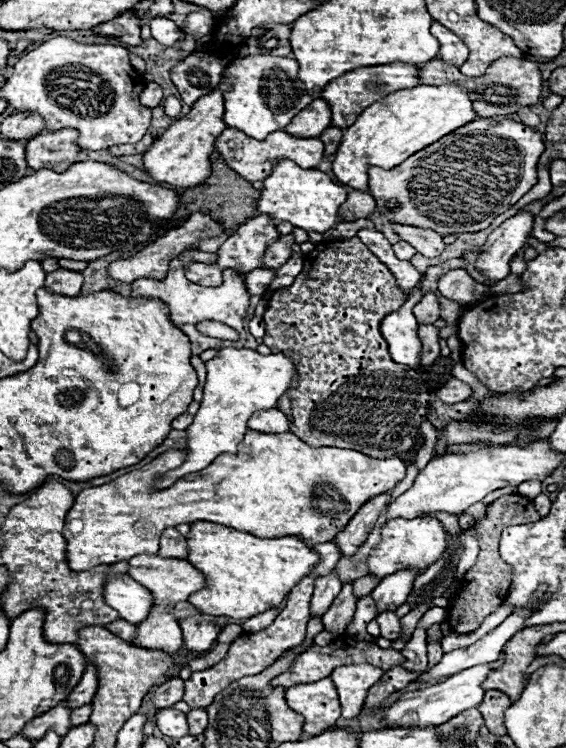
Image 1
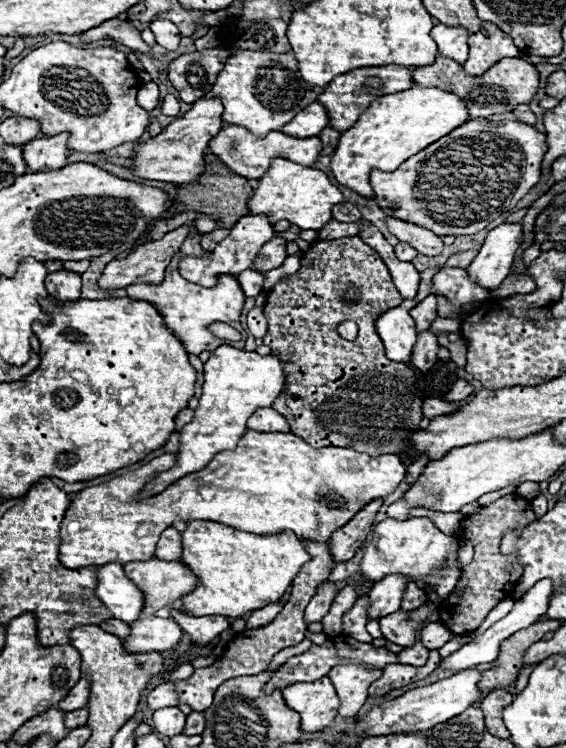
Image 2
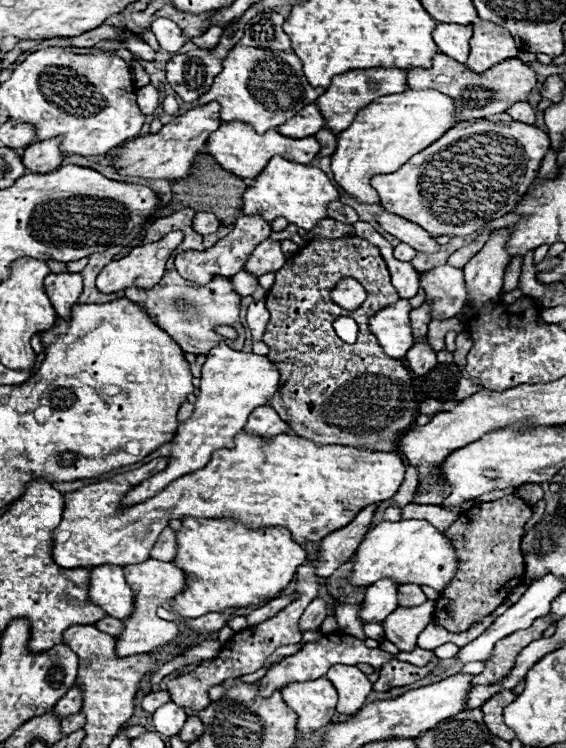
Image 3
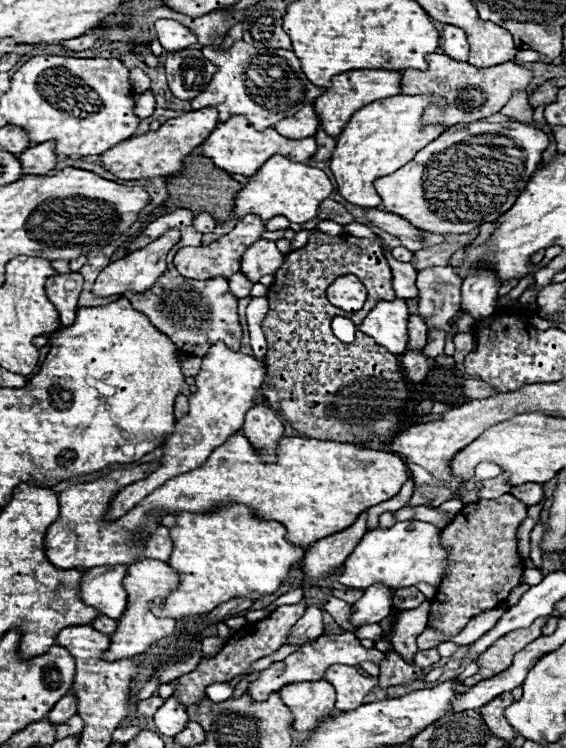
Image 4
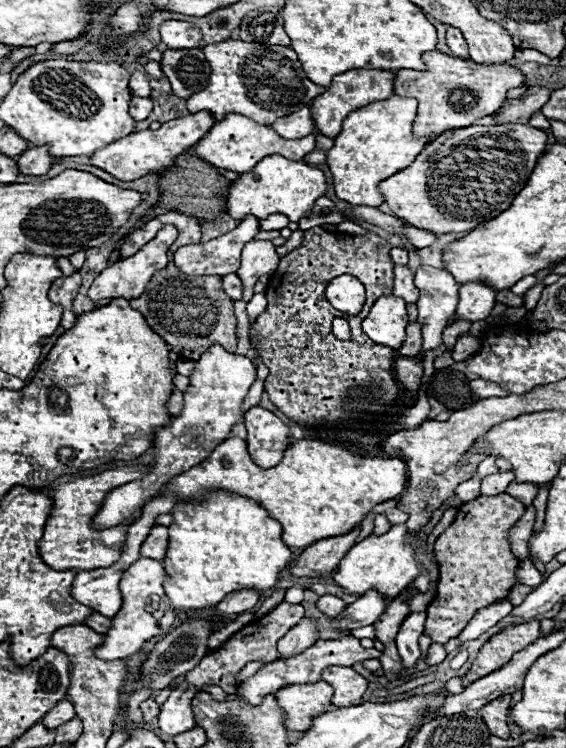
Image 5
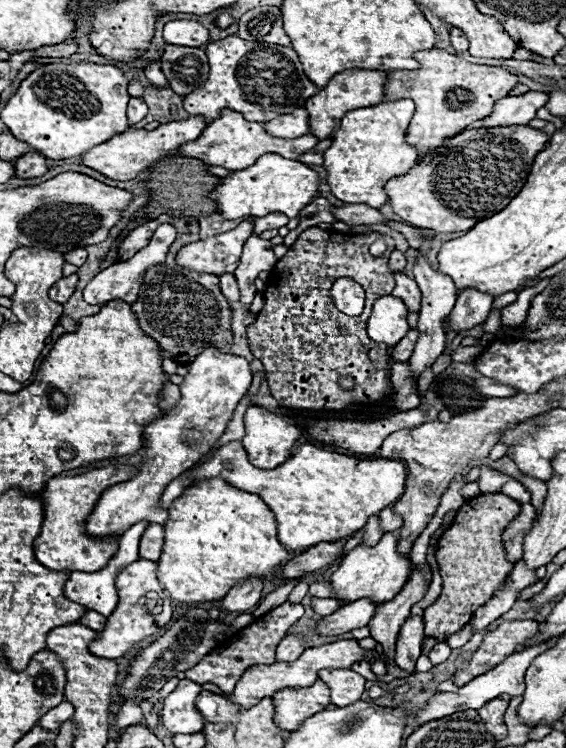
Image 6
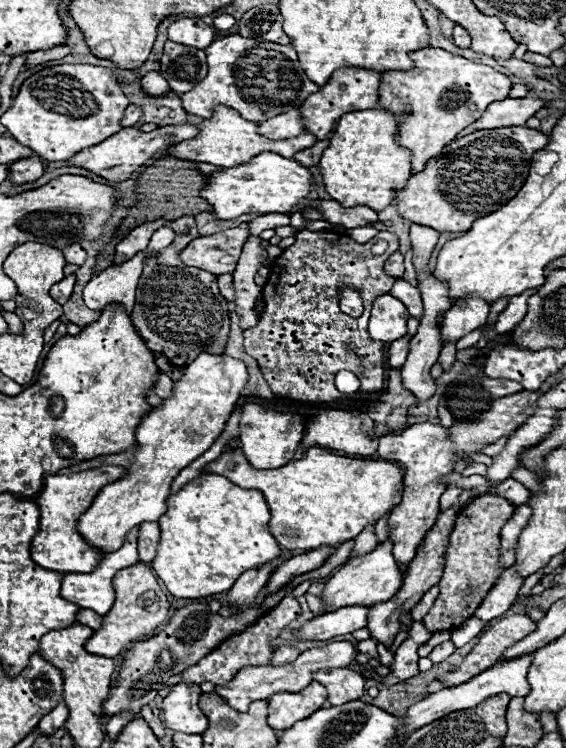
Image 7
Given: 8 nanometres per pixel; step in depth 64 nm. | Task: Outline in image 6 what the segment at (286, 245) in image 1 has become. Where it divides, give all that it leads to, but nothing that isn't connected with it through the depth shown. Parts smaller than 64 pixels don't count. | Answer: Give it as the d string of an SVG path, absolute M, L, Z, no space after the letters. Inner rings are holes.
M252 236L244 244L242 258L240 258L240 264L234 272L234 276L240 286L240 302L246 304L246 308L250 308L250 302L256 296L254 280L258 278L260 272L270 272L276 266L276 260L278 258L272 252L270 240L262 240L258 236Z

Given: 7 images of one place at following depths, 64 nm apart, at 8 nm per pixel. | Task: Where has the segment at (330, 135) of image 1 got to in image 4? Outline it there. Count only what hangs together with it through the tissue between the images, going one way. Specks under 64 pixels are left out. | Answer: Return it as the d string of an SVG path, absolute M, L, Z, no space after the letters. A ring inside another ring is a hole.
M318 130L314 138L318 144L318 152L314 154L314 160L330 160L330 154L334 152L334 146L336 146L336 138L328 136L324 130Z

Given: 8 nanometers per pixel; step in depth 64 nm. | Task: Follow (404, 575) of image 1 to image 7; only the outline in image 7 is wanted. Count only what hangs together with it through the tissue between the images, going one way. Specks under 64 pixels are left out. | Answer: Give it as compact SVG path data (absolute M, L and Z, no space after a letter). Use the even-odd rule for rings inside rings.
M356 604L356 606L344 606L336 612L328 612L318 618L312 618L300 628L298 638L300 640L328 640L332 636L366 628L368 610L370 610L368 606Z

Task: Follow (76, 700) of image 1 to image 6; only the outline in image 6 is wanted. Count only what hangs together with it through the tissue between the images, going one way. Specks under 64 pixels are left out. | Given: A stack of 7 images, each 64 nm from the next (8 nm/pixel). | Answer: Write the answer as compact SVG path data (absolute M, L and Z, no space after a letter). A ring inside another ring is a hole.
M62 702L62 704L58 704L56 708L52 708L48 714L42 716L40 726L42 726L42 728L48 728L48 730L58 730L60 724L66 722L66 720L70 720L72 716L74 716L74 708L72 708L72 704Z

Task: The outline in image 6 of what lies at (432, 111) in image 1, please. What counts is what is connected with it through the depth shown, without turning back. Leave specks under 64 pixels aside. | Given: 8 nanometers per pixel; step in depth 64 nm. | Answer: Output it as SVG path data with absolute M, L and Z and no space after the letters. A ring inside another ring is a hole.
M404 98L394 102L380 102L368 108L358 108L342 118L340 130L332 136L332 146L324 152L324 168L328 170L328 184L338 200L346 204L368 204L372 208L380 208L382 204L388 202L384 184L394 176L406 174L418 160L418 150L406 142L406 130L412 120L412 114L414 114L414 102Z

